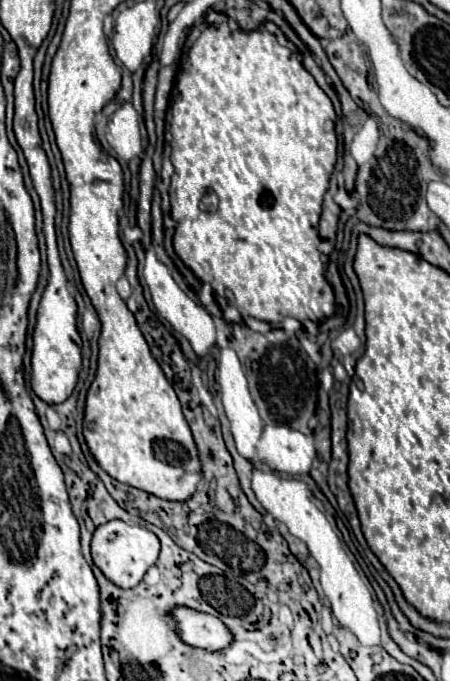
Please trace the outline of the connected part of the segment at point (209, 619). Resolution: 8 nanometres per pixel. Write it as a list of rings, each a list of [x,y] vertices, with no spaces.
[[[173,606],[169,614],[177,624],[177,636],[187,646],[219,652],[233,642],[233,632],[213,614],[205,614],[187,606]]]

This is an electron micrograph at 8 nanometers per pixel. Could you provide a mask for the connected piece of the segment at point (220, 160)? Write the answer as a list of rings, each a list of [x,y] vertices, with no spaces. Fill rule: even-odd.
[[[221,24],[219,28],[205,28],[203,34],[195,40],[190,47],[189,60],[184,63],[184,69],[177,82],[178,93],[175,93],[172,103],[172,120],[170,132],[172,134],[170,160],[175,166],[175,172],[171,176],[169,198],[171,204],[170,215],[175,222],[175,236],[173,236],[173,248],[175,254],[183,260],[183,264],[201,280],[209,282],[217,294],[231,292],[235,300],[235,308],[243,318],[251,316],[257,320],[263,320],[267,324],[277,324],[287,316],[293,316],[297,320],[317,320],[323,322],[333,316],[335,312],[335,300],[333,300],[333,288],[329,282],[323,282],[325,266],[321,262],[319,252],[319,216],[321,216],[321,204],[323,196],[329,188],[329,176],[335,168],[337,158],[337,136],[335,136],[335,110],[329,100],[329,96],[317,86],[313,76],[303,68],[299,56],[293,56],[293,52],[277,42],[273,34],[267,30],[231,30],[229,24]],[[207,190],[213,190],[219,196],[219,210],[215,214],[207,214],[199,210],[199,200]]]

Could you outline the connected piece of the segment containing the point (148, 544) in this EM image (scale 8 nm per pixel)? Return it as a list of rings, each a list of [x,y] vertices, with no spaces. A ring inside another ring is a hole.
[[[111,520],[101,524],[91,538],[93,564],[119,588],[133,588],[141,582],[147,568],[157,562],[159,538],[143,526],[129,526],[123,520]]]

